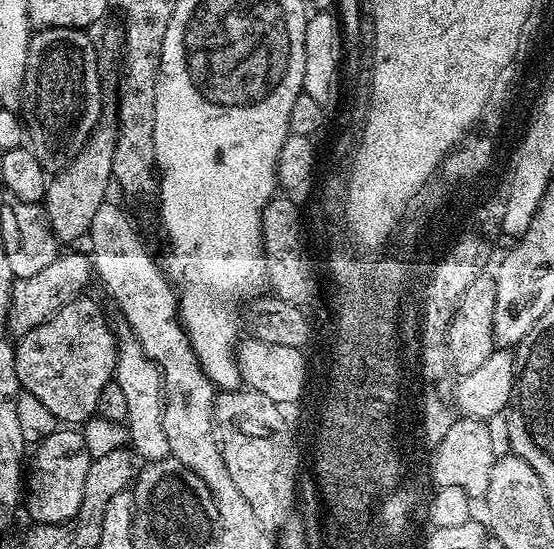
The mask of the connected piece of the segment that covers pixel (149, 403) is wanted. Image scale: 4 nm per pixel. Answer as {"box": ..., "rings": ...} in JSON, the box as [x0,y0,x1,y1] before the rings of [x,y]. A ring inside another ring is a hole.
{"box":[113,323,171,462],"rings":[[[126,323],[116,324],[113,332],[117,342],[113,381],[116,386],[119,384],[119,389],[123,392],[123,401],[127,404],[125,428],[130,448],[140,458],[143,456],[144,462],[163,461],[171,452],[169,439],[165,439],[163,422],[163,376],[159,373],[159,368],[145,355],[141,343],[137,343],[133,331]]]}

